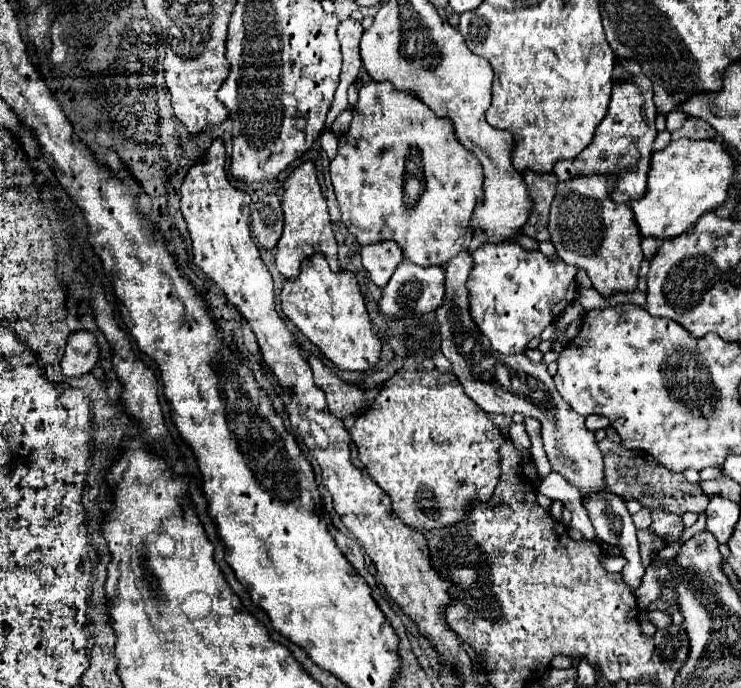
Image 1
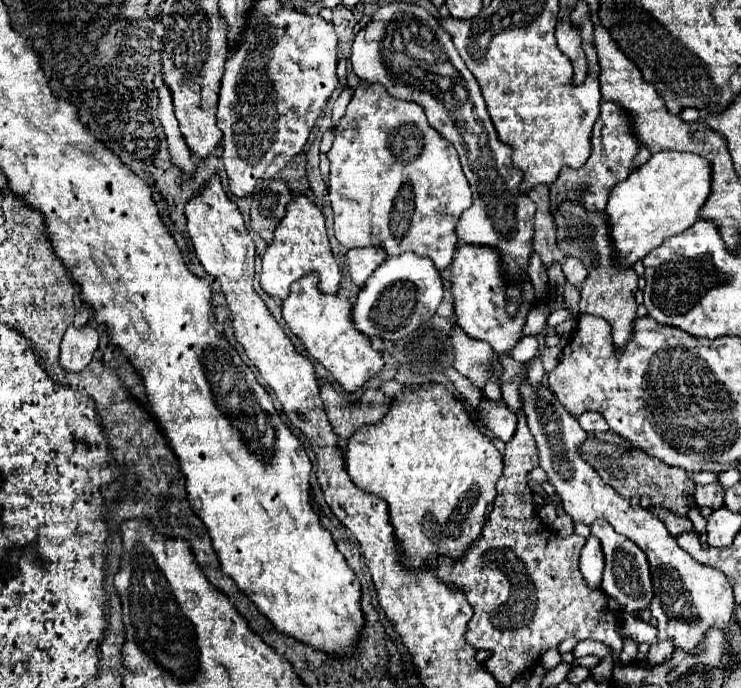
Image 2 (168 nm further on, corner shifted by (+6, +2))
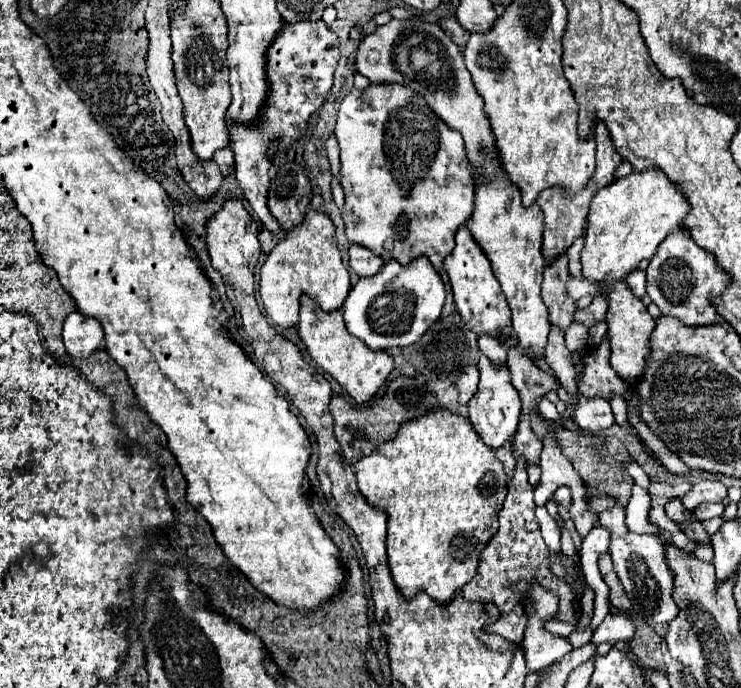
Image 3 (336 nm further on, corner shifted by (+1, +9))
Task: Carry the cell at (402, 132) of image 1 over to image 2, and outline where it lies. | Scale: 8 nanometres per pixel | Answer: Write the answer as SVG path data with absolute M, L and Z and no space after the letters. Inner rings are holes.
M359 83L347 105L345 117L335 125L335 141L327 153L331 161L329 197L335 211L335 237L347 247L369 247L371 227L381 229L381 247L387 255L401 255L413 251L419 257L429 257L441 271L453 263L457 251L455 227L465 209L471 207L473 197L463 175L459 155L447 139L443 139L425 119L423 107L393 99L381 83ZM409 137L417 139L417 151L411 153L405 145Z

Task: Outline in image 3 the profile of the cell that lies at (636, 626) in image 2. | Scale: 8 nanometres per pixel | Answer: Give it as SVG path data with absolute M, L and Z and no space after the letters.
M608 614L598 628L594 628L592 642L598 646L602 642L622 644L634 636L634 622L628 614Z

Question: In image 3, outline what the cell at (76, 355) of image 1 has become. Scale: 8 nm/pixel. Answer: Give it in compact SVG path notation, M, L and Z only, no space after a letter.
M70 312L62 326L62 340L66 352L74 358L86 358L92 354L104 338L104 328L96 318L82 316L80 312Z

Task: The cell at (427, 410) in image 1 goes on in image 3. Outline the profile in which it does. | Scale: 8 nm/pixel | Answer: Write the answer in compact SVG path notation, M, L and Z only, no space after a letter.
M434 410L402 424L396 438L356 462L354 472L358 472L358 488L368 504L388 514L388 566L400 594L412 600L414 594L424 590L438 604L450 602L476 576L480 554L488 546L488 538L498 532L498 512L508 492L508 478L494 450L482 442L470 422L450 410Z

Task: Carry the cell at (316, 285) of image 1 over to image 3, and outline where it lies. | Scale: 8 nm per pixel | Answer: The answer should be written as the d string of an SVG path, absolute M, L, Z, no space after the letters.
M306 296L300 300L298 334L300 334L302 342L306 344L306 350L312 356L312 360L324 372L328 372L356 400L356 404L368 402L380 390L380 386L386 382L390 372L394 370L394 360L388 352L368 350L362 340L358 340L356 336L352 336L346 330L340 310L326 314L320 310L320 306L316 302L312 302Z

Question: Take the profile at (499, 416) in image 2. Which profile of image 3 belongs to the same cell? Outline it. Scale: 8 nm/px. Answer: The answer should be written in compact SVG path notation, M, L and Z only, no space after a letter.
M484 354L480 356L478 364L476 364L478 372L480 372L480 384L478 384L478 392L476 396L468 402L470 408L470 422L472 428L478 432L478 436L484 440L486 446L490 448L500 448L504 442L508 442L508 438L516 432L518 428L518 420L520 420L520 398L516 388L510 382L510 372L506 364L492 364Z

